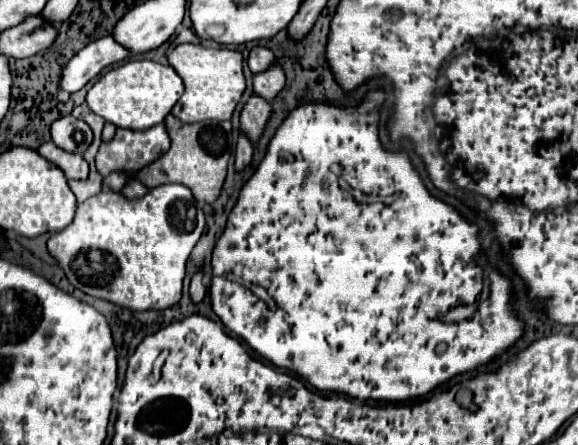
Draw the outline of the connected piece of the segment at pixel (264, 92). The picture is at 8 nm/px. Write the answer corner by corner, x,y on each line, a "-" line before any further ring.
272,65
268,71
258,73
254,77
254,93
268,103
282,91
284,87
284,71
280,65

